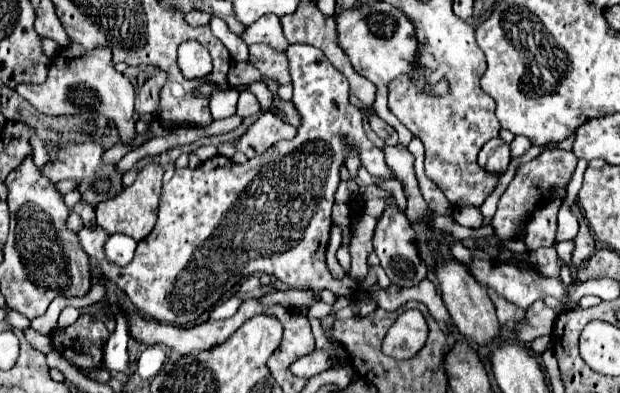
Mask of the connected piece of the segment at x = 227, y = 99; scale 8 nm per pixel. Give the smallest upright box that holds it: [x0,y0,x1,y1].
[210,88,238,118]

